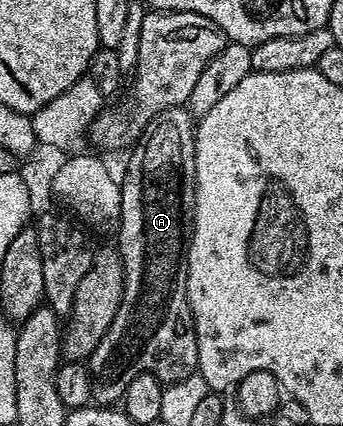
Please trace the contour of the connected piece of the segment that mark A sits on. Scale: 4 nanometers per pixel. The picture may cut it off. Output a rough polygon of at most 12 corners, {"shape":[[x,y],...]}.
{"shape":[[196,118],[147,120],[120,177],[124,295],[92,401],[198,367],[186,298]]}

